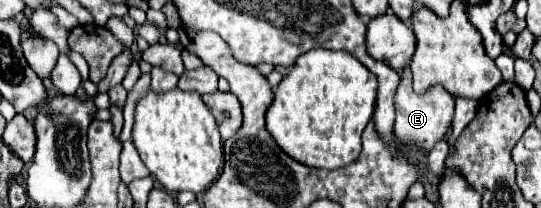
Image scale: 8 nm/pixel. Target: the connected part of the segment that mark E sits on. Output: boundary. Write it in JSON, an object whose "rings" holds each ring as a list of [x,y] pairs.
{"rings":[[[405,68],[401,72],[401,80],[399,80],[399,88],[395,92],[395,134],[405,140],[405,142],[413,142],[417,146],[421,146],[425,150],[425,154],[433,148],[435,142],[439,142],[443,138],[443,134],[447,132],[447,126],[453,118],[453,110],[455,110],[455,102],[453,96],[441,86],[435,84],[435,88],[429,88],[427,94],[415,94],[415,90],[411,88],[411,70]]]}

